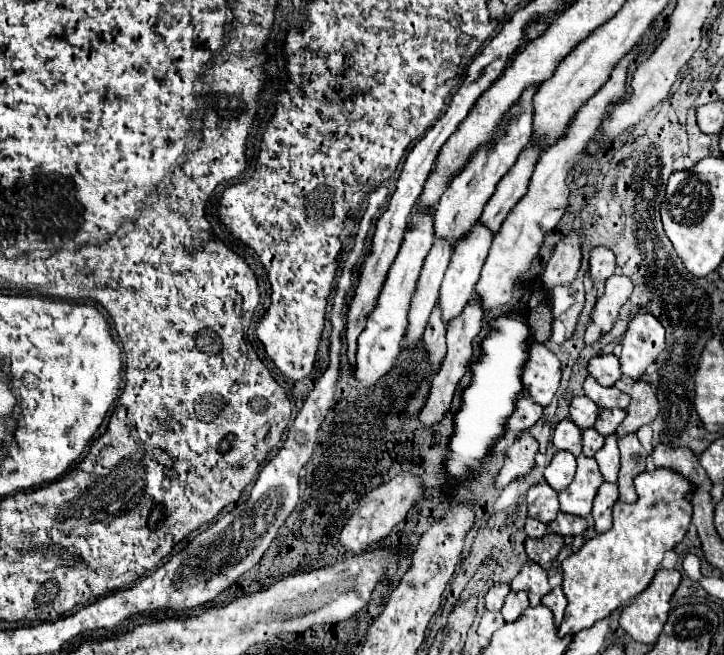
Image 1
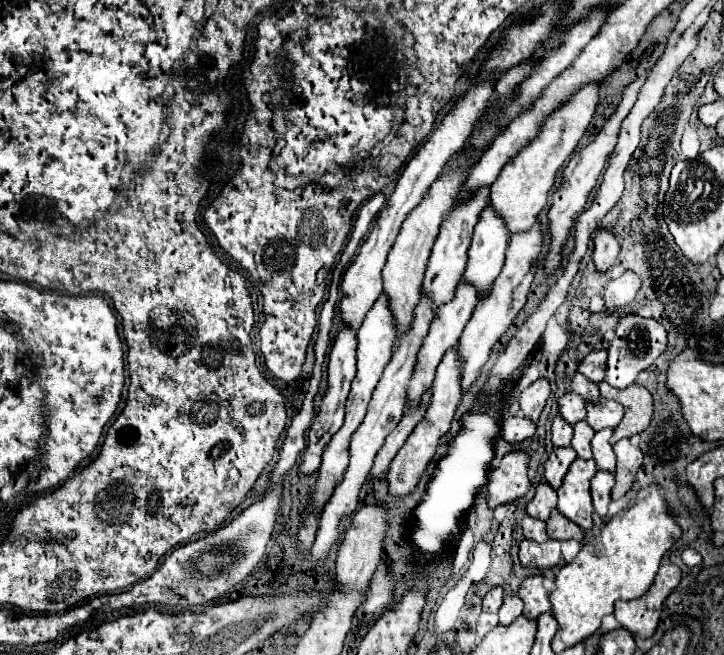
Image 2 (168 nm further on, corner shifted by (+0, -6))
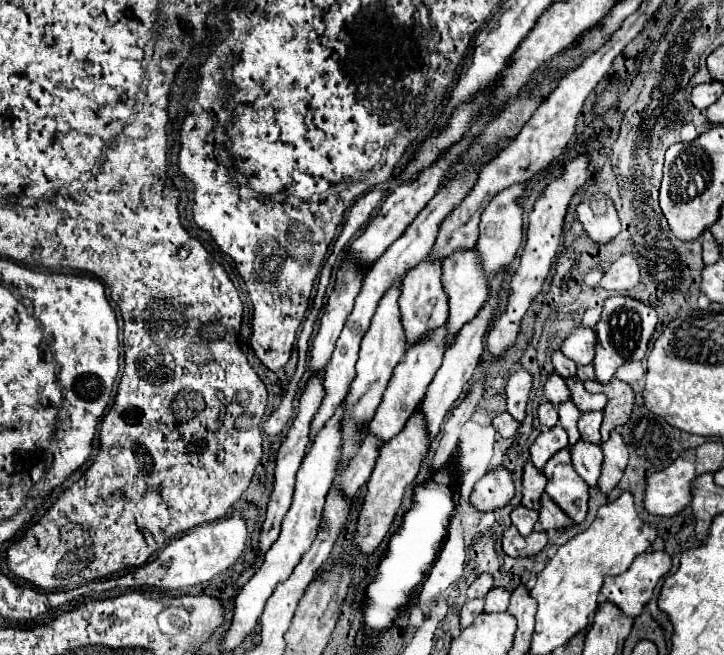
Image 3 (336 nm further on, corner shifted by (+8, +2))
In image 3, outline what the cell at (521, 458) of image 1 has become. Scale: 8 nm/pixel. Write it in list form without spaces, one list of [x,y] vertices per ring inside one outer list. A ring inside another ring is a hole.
[[[496,466],[494,470],[490,470],[486,476],[482,476],[474,484],[470,502],[478,510],[488,512],[488,510],[496,510],[496,508],[502,508],[504,504],[508,504],[512,496],[514,496],[512,474],[504,466]]]

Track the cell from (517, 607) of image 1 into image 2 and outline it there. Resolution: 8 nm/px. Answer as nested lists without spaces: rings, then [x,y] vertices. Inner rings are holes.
[[[506,596],[504,598],[504,604],[500,606],[498,610],[498,618],[500,618],[500,624],[506,626],[510,624],[514,618],[518,618],[522,614],[522,600],[518,596]]]

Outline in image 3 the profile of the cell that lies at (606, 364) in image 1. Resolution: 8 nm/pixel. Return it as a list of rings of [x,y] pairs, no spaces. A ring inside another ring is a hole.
[[[576,328],[562,344],[562,354],[574,360],[576,364],[592,364],[596,348],[596,332],[588,328]]]

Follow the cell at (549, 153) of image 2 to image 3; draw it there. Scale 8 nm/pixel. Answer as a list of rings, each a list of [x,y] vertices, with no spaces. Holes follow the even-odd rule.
[[[522,182],[522,184],[514,184],[502,192],[498,192],[498,196],[494,196],[490,200],[490,204],[484,208],[482,212],[482,220],[480,220],[480,238],[476,242],[482,266],[488,274],[488,278],[492,278],[502,266],[510,264],[516,256],[516,250],[520,248],[522,242],[522,232],[524,232],[524,222],[522,222],[522,198],[526,196],[530,182]]]

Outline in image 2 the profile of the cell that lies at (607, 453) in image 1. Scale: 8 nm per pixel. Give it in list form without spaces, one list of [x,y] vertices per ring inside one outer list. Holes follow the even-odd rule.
[[[604,428],[600,432],[594,434],[590,446],[592,446],[592,452],[594,452],[594,460],[598,464],[600,470],[608,470],[608,472],[614,472],[616,468],[616,456],[614,456],[614,450],[610,446],[610,436],[612,436],[612,430],[610,428]]]

